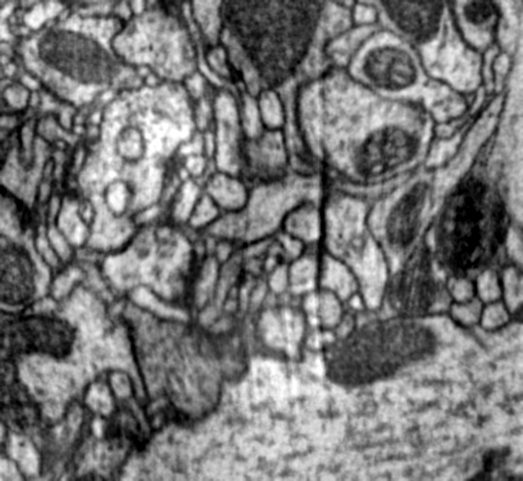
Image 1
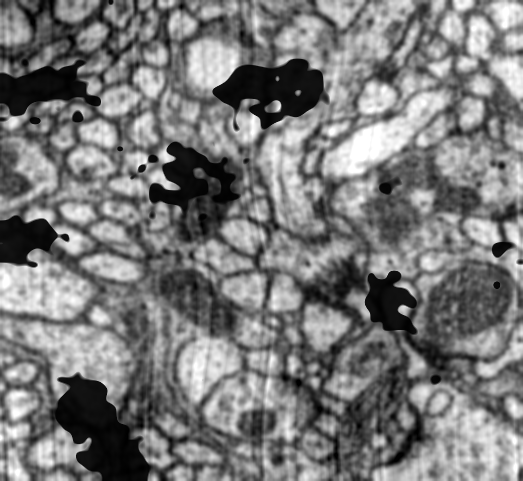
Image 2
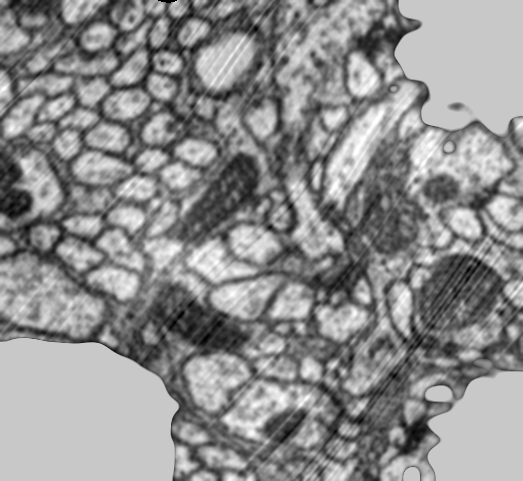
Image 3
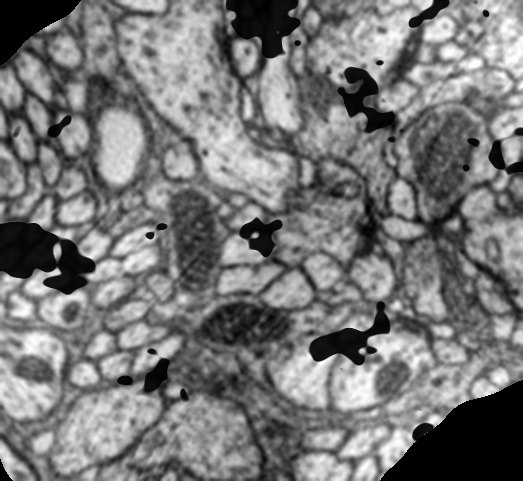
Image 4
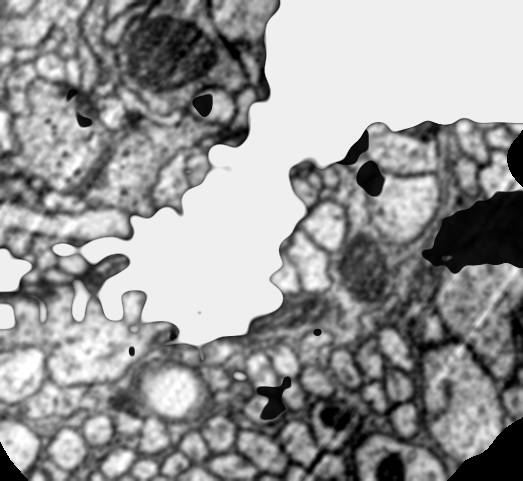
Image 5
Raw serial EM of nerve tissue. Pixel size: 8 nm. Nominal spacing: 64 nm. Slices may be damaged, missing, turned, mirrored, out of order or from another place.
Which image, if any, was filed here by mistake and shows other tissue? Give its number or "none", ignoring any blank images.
1

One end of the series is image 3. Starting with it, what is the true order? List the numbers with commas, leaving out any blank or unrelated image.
3, 2, 4, 5

